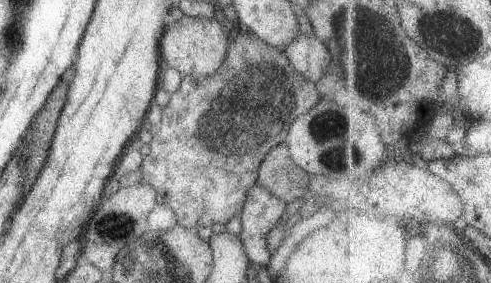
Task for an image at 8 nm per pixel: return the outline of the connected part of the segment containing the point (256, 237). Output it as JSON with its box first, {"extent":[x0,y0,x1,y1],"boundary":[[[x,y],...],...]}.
{"extent":[239,183,285,267],"boundary":[[[256,183],[249,189],[245,203],[241,211],[241,233],[239,235],[241,246],[249,263],[266,267],[269,262],[270,253],[266,249],[265,237],[272,229],[275,222],[285,217],[285,203],[272,197]]]}

